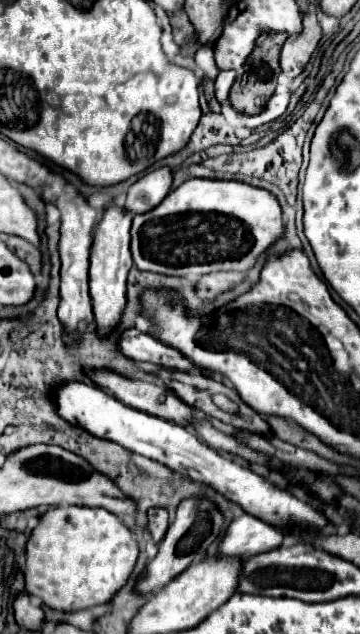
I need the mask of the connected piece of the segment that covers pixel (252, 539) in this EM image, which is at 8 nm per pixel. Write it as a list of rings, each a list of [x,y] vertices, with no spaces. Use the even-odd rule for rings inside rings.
[[[241,514],[235,518],[221,540],[221,554],[225,556],[241,556],[241,554],[263,554],[267,550],[273,550],[281,546],[283,542],[283,532],[273,528],[271,524],[251,516],[251,514]]]

